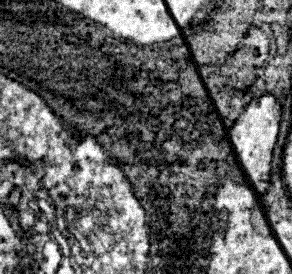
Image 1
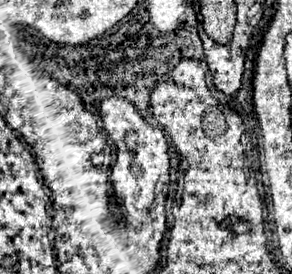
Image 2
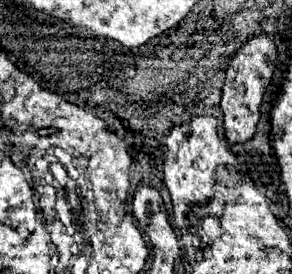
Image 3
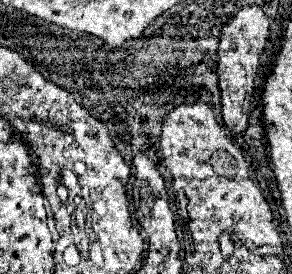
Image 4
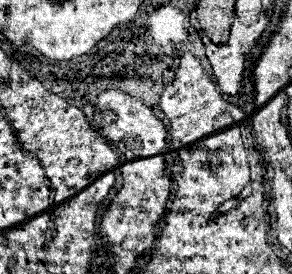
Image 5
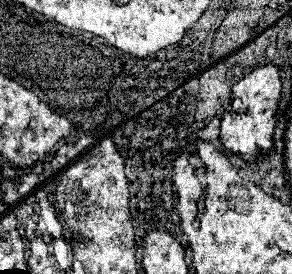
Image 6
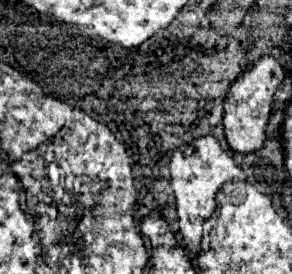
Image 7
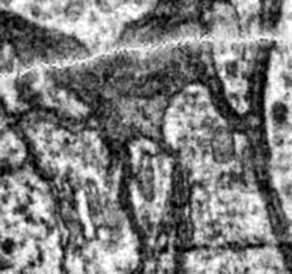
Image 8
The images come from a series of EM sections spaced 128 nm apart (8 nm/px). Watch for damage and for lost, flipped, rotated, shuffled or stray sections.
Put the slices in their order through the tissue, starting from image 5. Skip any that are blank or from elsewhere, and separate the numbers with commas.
5, 2, 8, 4, 3, 7, 6, 1

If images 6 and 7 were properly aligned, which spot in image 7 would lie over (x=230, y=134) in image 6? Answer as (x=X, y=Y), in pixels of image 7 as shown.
(x=236, y=143)

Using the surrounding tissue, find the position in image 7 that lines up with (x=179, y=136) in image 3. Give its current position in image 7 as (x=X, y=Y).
(x=179, y=139)

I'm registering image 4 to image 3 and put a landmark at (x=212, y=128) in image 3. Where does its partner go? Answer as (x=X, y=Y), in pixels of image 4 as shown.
(x=213, y=130)

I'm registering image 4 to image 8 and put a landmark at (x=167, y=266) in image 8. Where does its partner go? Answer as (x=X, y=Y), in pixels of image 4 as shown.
(x=164, y=263)

